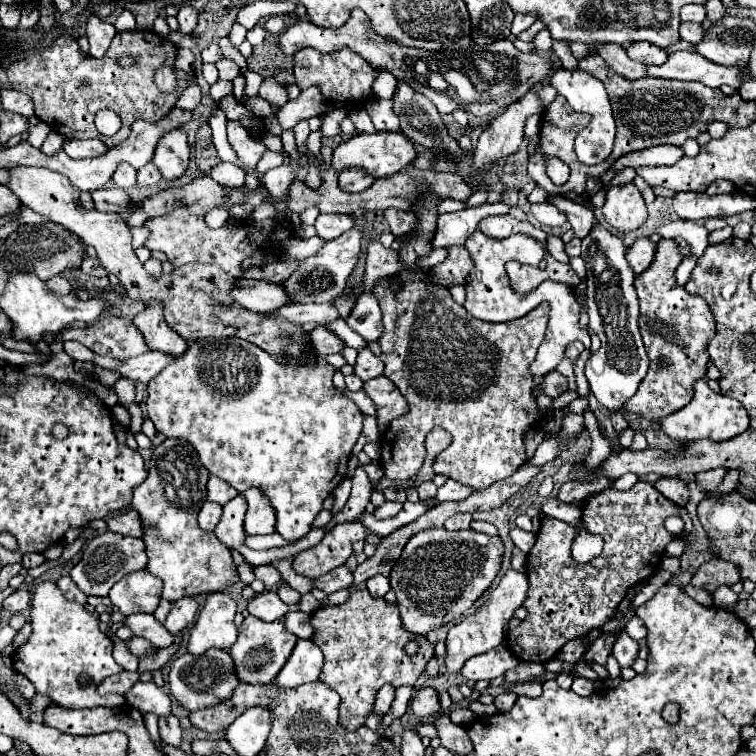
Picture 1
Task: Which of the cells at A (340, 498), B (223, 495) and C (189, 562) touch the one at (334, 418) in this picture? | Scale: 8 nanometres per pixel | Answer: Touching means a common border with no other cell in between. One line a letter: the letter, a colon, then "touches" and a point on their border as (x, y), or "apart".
A: touches (337, 485)
B: touches (226, 482)
C: touches (195, 452)

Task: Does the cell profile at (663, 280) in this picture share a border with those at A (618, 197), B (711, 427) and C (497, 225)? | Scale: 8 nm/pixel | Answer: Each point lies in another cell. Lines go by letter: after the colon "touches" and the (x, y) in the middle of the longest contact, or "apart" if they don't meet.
A: apart
B: touches (687, 403)
C: apart

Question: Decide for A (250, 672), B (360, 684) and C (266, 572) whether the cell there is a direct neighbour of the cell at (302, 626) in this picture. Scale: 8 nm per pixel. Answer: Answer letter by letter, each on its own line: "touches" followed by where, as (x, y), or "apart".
A: touches (288, 630)
B: touches (311, 626)
C: apart

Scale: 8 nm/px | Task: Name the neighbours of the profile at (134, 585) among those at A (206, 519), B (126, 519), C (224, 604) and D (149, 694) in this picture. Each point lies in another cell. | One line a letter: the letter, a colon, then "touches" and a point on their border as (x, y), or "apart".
A: apart
B: apart
C: apart
D: apart

